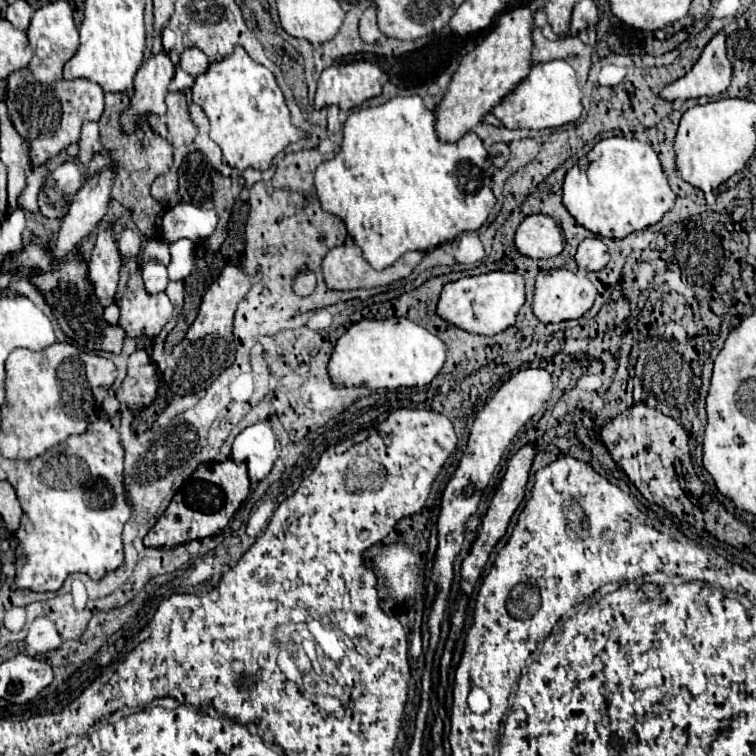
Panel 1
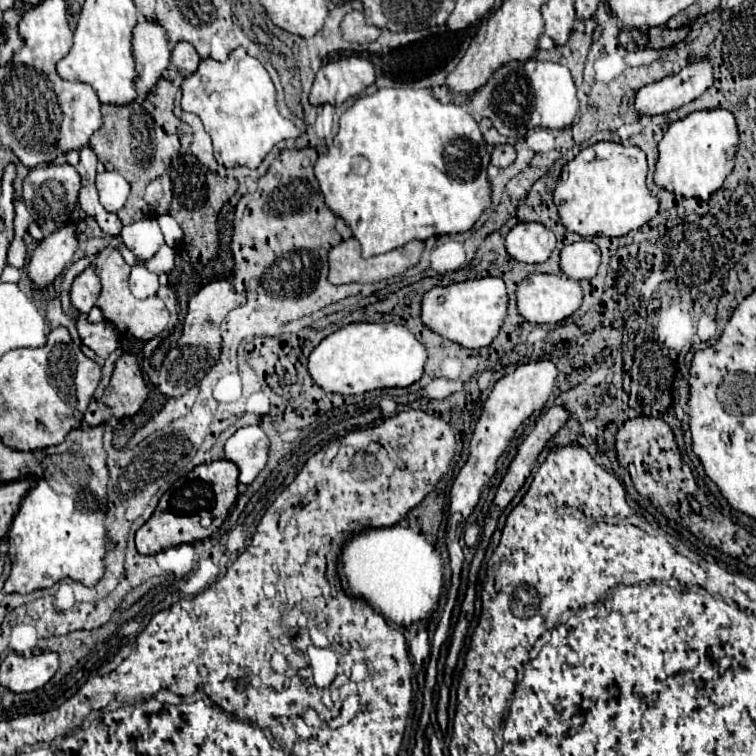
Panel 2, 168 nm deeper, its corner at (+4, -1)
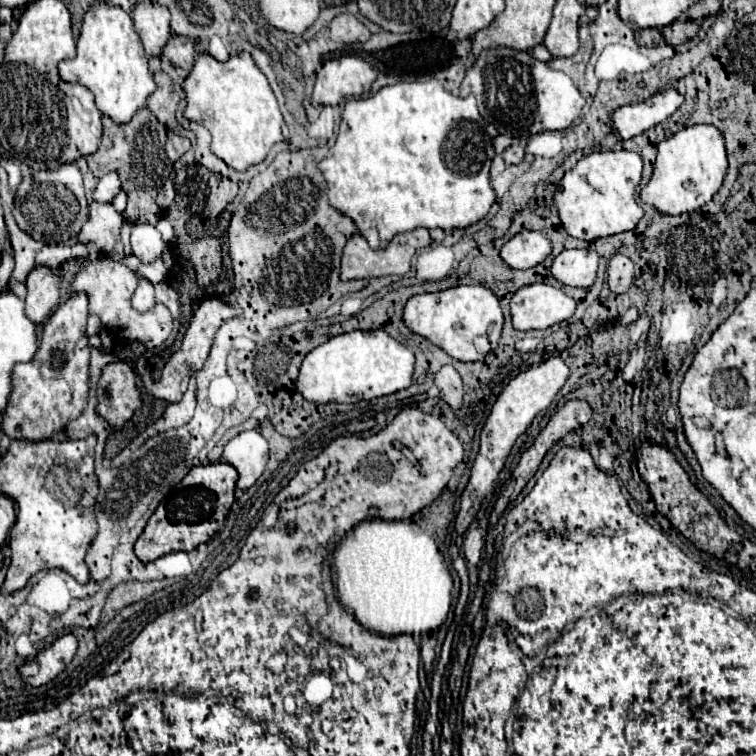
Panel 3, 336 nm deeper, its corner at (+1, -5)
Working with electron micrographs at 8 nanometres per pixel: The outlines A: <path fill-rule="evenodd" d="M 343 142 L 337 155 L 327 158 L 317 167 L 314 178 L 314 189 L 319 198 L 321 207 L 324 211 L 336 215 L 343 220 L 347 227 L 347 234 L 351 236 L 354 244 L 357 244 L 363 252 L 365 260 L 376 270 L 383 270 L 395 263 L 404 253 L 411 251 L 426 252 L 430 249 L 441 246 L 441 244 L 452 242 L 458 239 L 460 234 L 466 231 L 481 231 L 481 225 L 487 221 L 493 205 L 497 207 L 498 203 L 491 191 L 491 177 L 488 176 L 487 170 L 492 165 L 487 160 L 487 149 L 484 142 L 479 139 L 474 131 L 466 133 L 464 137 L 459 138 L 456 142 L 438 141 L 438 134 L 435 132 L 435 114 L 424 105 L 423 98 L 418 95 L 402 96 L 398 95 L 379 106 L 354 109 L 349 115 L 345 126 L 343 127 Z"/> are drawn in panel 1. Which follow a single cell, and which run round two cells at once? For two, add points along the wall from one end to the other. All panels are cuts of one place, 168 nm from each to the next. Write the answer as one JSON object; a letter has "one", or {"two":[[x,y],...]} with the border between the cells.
{"A":"one"}

